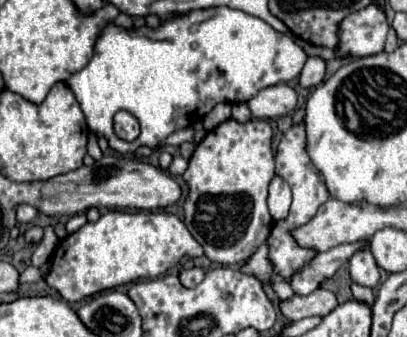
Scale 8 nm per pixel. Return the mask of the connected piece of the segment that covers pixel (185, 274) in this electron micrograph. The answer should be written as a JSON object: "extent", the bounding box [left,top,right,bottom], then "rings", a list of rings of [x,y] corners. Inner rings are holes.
{"extent":[180,267,204,287],"rings":[[[192,267],[192,269],[184,269],[180,271],[180,283],[184,287],[196,287],[202,279],[204,279],[204,271],[200,267]]]}

